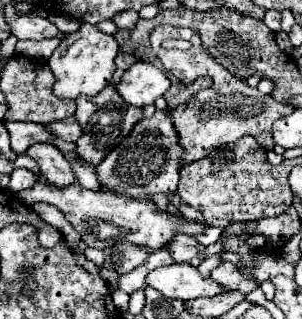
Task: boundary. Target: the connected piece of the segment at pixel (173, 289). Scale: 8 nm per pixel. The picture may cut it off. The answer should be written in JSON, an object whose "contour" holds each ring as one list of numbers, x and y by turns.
{"contour":[[190,263,164,265,146,275,146,283,170,299,196,299,196,297,214,297,224,289,218,287,212,279,204,279,196,267]]}

